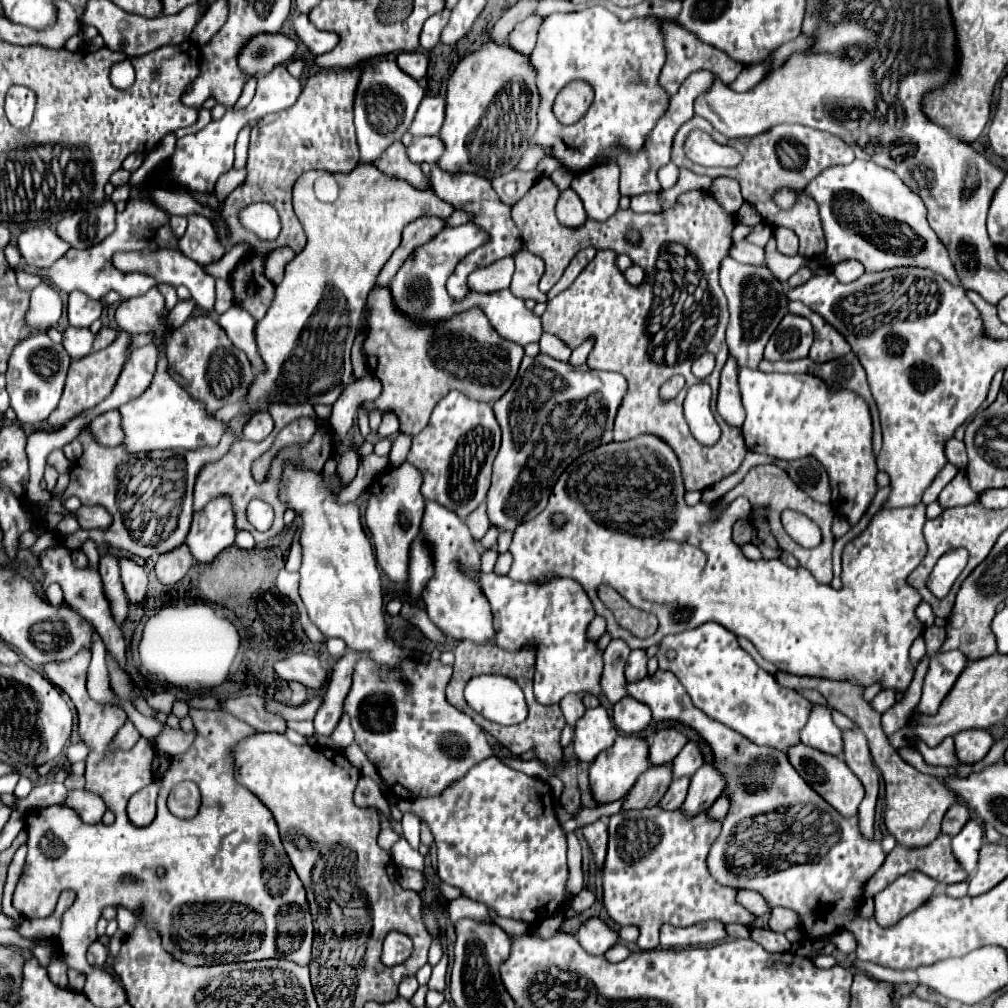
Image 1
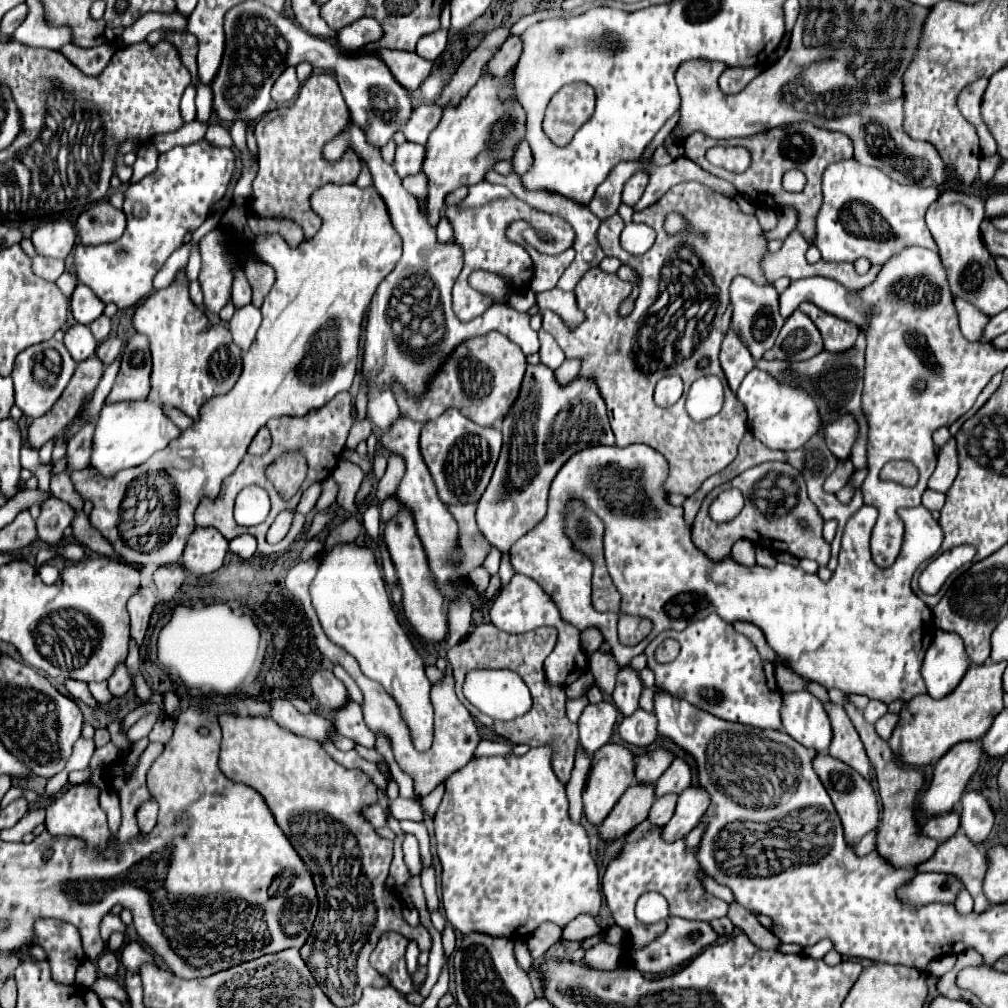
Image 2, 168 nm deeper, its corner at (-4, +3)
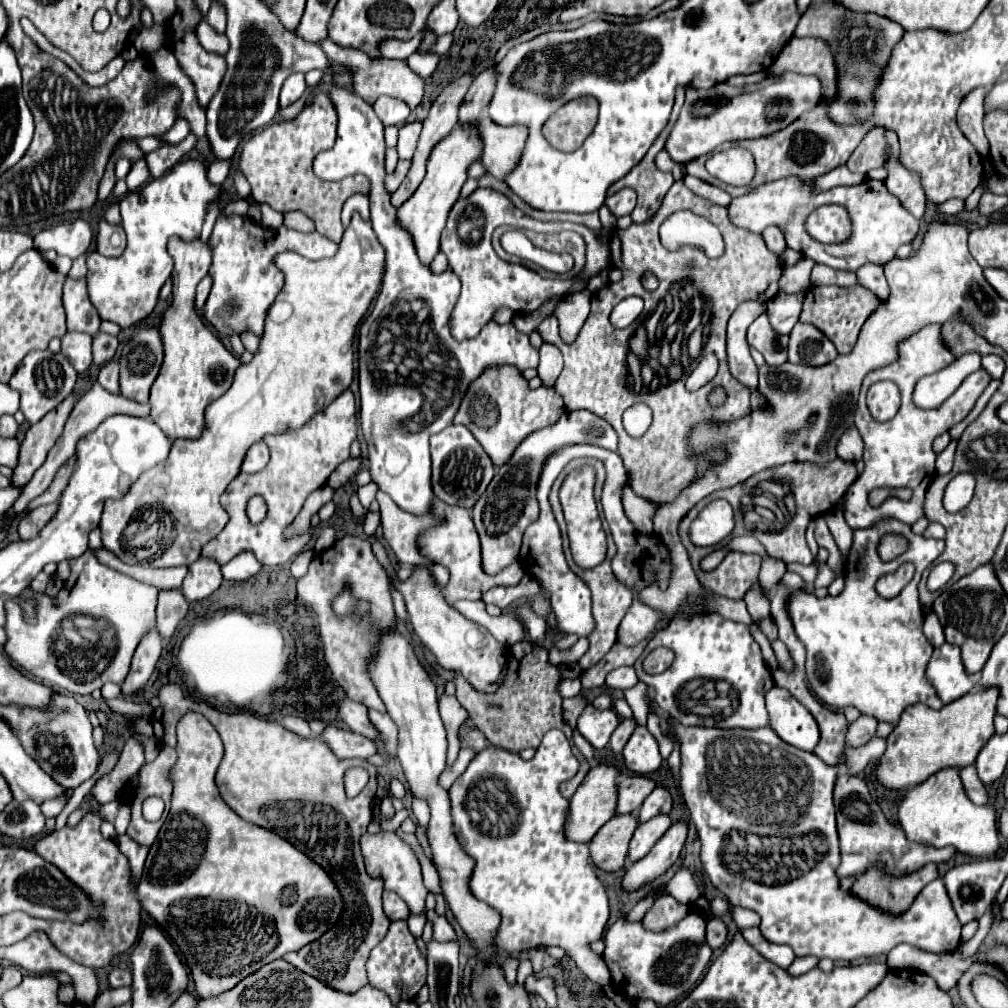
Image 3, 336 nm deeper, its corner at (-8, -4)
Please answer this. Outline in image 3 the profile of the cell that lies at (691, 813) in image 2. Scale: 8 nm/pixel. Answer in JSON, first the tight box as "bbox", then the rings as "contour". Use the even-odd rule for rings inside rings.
{"bbox":[621,822,687,892],"contour":[[[677,822],[673,824],[663,838],[653,846],[653,850],[641,858],[639,862],[631,864],[621,880],[621,886],[625,892],[635,892],[643,888],[645,884],[651,884],[655,878],[665,874],[679,858],[683,844],[687,838],[687,824]]]}

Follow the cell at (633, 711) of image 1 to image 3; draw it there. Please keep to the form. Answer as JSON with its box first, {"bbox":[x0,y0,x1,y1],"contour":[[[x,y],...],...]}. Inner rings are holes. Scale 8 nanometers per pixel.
{"bbox":[623,726,661,776],"contour":[[[637,726],[623,750],[625,768],[633,774],[647,776],[661,766],[659,746],[645,726]]]}

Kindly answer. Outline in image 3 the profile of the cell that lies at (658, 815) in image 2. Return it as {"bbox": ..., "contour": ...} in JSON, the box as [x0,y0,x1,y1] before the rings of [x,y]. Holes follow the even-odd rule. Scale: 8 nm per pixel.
{"bbox":[629,816,671,862],"contour":[[[655,816],[651,818],[649,822],[645,824],[639,824],[633,838],[631,838],[631,844],[629,844],[629,860],[631,862],[637,862],[641,860],[645,854],[649,854],[649,850],[655,846],[655,842],[667,832],[667,828],[671,826],[671,820],[669,816]]]}

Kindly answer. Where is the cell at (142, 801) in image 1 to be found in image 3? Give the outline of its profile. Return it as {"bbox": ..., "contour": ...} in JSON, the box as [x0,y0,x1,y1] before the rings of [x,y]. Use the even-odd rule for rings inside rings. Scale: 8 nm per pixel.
{"bbox":[117,834,149,880],"contour":[[[127,834],[117,836],[117,846],[119,846],[119,848],[121,848],[121,852],[129,858],[129,862],[131,862],[131,870],[133,870],[133,874],[135,874],[133,878],[135,878],[135,880],[139,880],[149,848],[139,846],[139,844],[137,844],[135,840],[131,840]]]}

